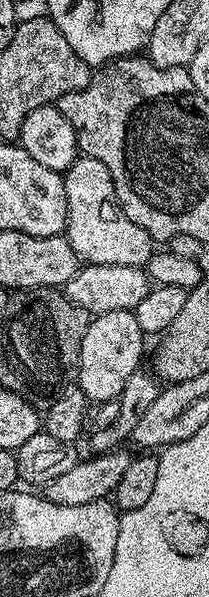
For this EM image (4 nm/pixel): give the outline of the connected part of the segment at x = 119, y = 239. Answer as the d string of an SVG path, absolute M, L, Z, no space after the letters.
M80 155L63 174L63 182L67 204L65 236L73 251L89 265L146 266L153 252L153 242L150 235L137 227L119 206L109 167L105 167L101 159Z

